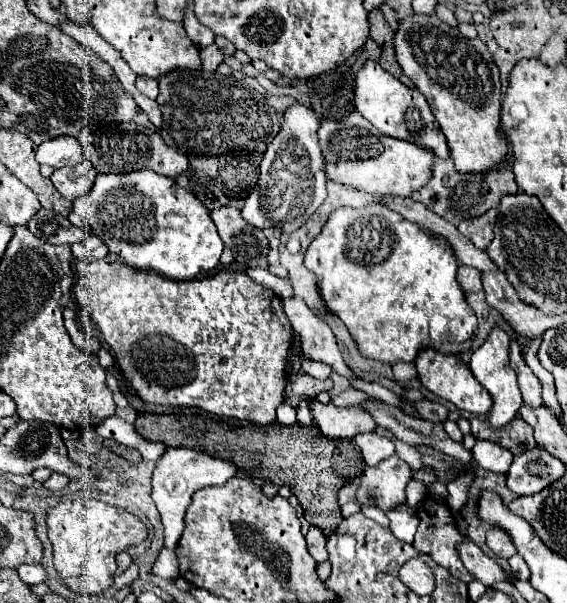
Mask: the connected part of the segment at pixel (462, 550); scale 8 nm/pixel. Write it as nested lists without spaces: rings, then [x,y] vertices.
[[[463,538],[457,544],[457,554],[463,560],[465,568],[473,574],[473,578],[481,580],[485,586],[491,586],[497,580],[501,580],[501,582],[505,582],[505,580],[507,582],[515,582],[513,576],[505,578],[501,566],[495,560],[491,560],[489,556],[485,556],[483,550],[475,542],[471,542],[469,538]]]

